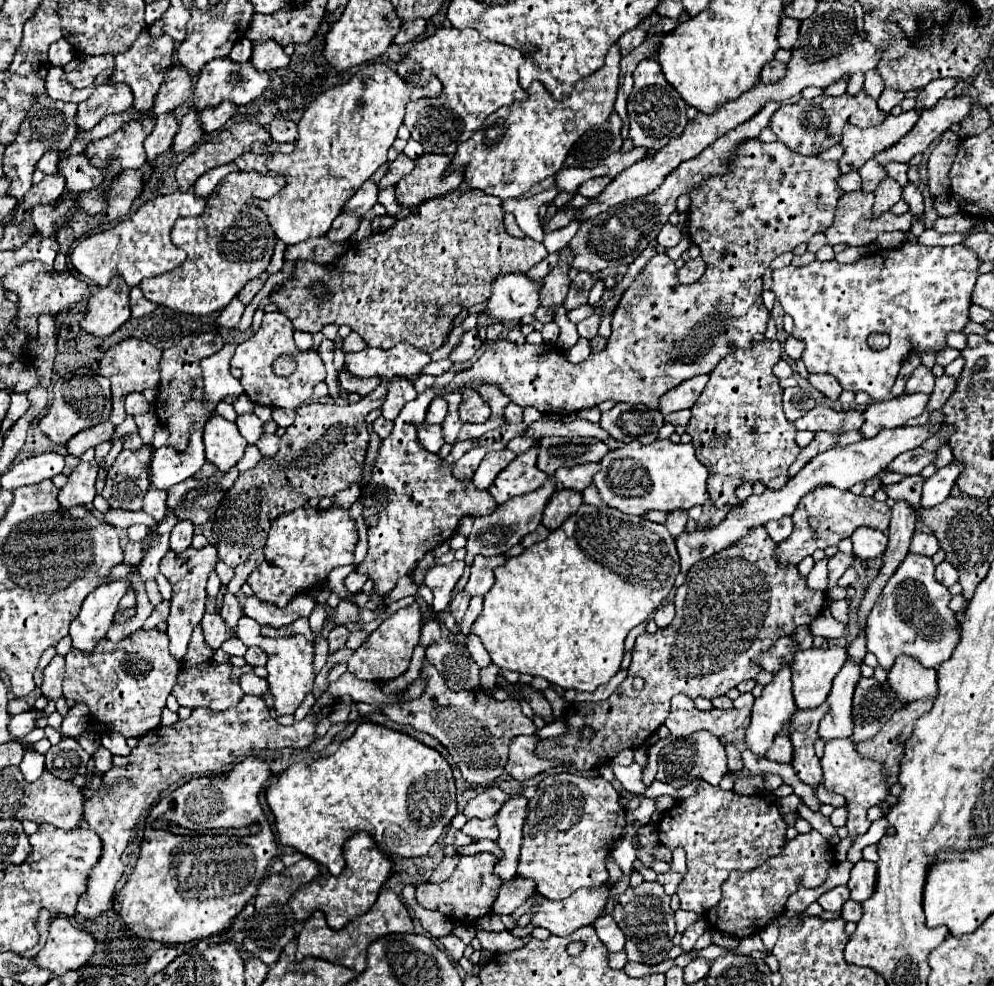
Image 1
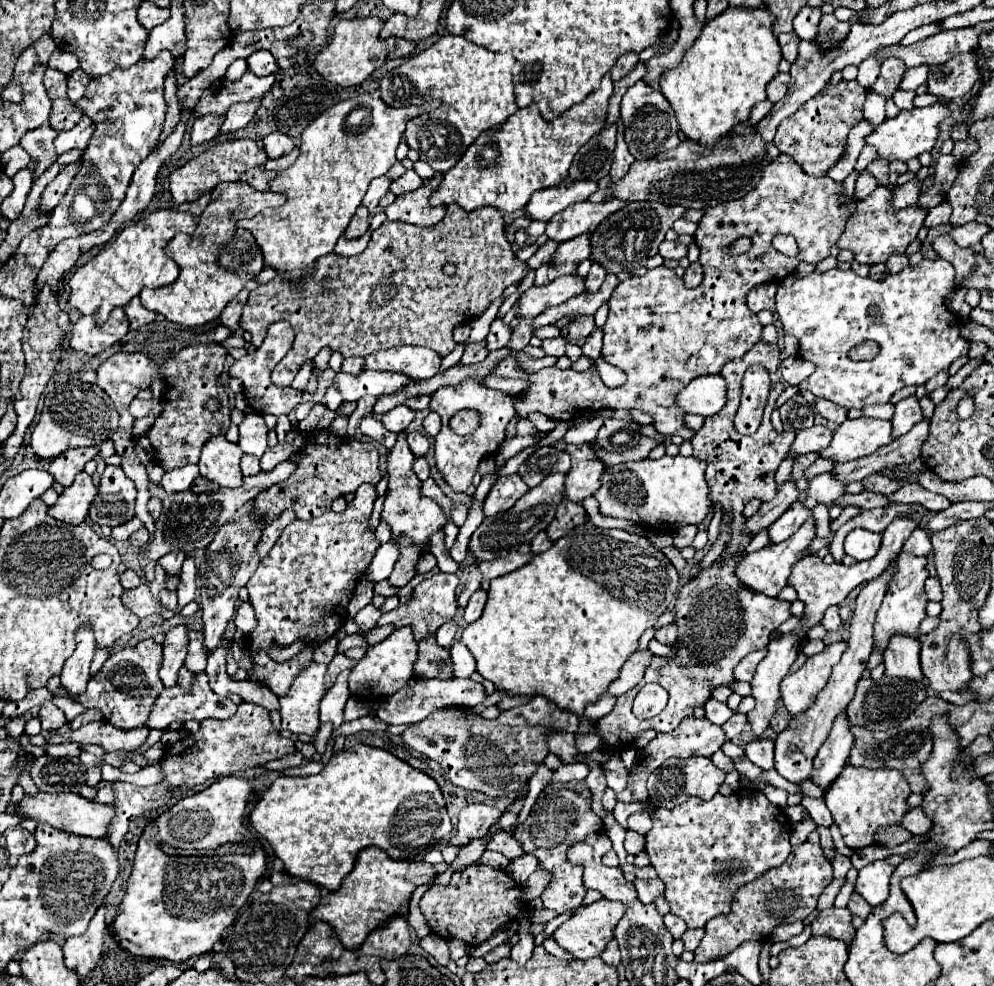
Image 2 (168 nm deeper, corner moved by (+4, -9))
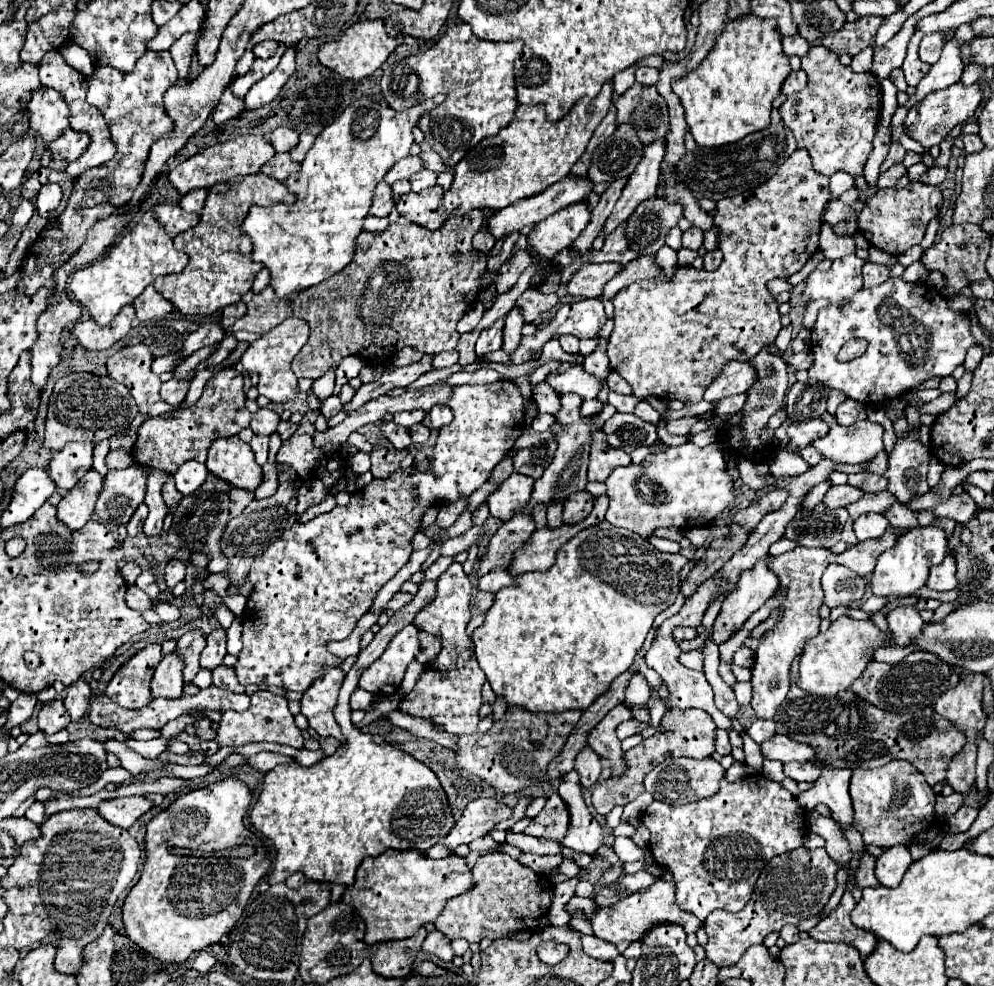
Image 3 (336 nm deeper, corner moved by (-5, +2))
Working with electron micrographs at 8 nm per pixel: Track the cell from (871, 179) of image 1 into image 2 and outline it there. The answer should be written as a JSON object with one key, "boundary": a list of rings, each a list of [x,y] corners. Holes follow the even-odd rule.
{"boundary":[[[875,160],[873,164],[869,164],[867,172],[869,172],[871,176],[875,176],[881,186],[889,186],[889,162],[885,162],[885,160]]]}

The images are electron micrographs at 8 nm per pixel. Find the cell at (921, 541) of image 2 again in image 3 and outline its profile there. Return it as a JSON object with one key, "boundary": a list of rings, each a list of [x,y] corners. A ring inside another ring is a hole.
{"boundary":[[[896,503],[896,505],[892,505],[890,509],[886,509],[884,515],[886,515],[886,519],[890,521],[892,527],[900,527],[900,529],[920,527],[920,525],[918,525],[918,519],[916,519],[916,513],[914,513],[910,507],[902,505],[902,503]]]}

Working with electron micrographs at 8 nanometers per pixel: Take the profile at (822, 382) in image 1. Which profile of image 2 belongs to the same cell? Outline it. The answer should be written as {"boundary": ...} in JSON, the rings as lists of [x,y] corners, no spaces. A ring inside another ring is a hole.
{"boundary":[[[817,398],[815,408],[817,408],[817,412],[819,412],[825,420],[831,420],[831,422],[835,422],[835,424],[843,424],[843,422],[847,420],[847,410],[841,408],[841,406],[837,406],[837,404],[833,404],[833,402],[829,402],[829,400]]]}

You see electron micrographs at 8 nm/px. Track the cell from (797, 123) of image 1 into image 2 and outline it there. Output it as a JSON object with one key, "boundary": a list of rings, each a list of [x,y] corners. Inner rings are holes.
{"boundary":[[[841,80],[839,84],[827,82],[825,88],[807,100],[793,116],[785,118],[773,138],[781,154],[791,156],[809,176],[825,176],[837,160],[843,158],[849,130],[863,118],[863,102],[867,90],[855,80]]]}

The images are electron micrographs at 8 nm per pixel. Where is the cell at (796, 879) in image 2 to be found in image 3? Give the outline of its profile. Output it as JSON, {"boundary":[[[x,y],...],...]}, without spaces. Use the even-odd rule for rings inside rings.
{"boundary":[[[798,847],[770,859],[760,873],[754,885],[754,893],[744,909],[738,913],[718,909],[704,921],[704,929],[708,933],[708,943],[704,945],[706,959],[714,961],[718,967],[732,965],[744,955],[748,947],[760,945],[768,933],[780,931],[788,923],[798,925],[802,919],[822,911],[836,887],[836,871],[838,865],[826,853],[826,849]]]}

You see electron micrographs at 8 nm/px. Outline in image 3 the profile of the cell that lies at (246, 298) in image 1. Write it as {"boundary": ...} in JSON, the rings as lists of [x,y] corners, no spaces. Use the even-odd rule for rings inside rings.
{"boundary":[[[238,301],[238,303],[230,305],[230,307],[226,307],[226,309],[222,311],[222,325],[224,325],[224,329],[228,329],[230,325],[234,325],[244,313],[246,313],[244,301]]]}

